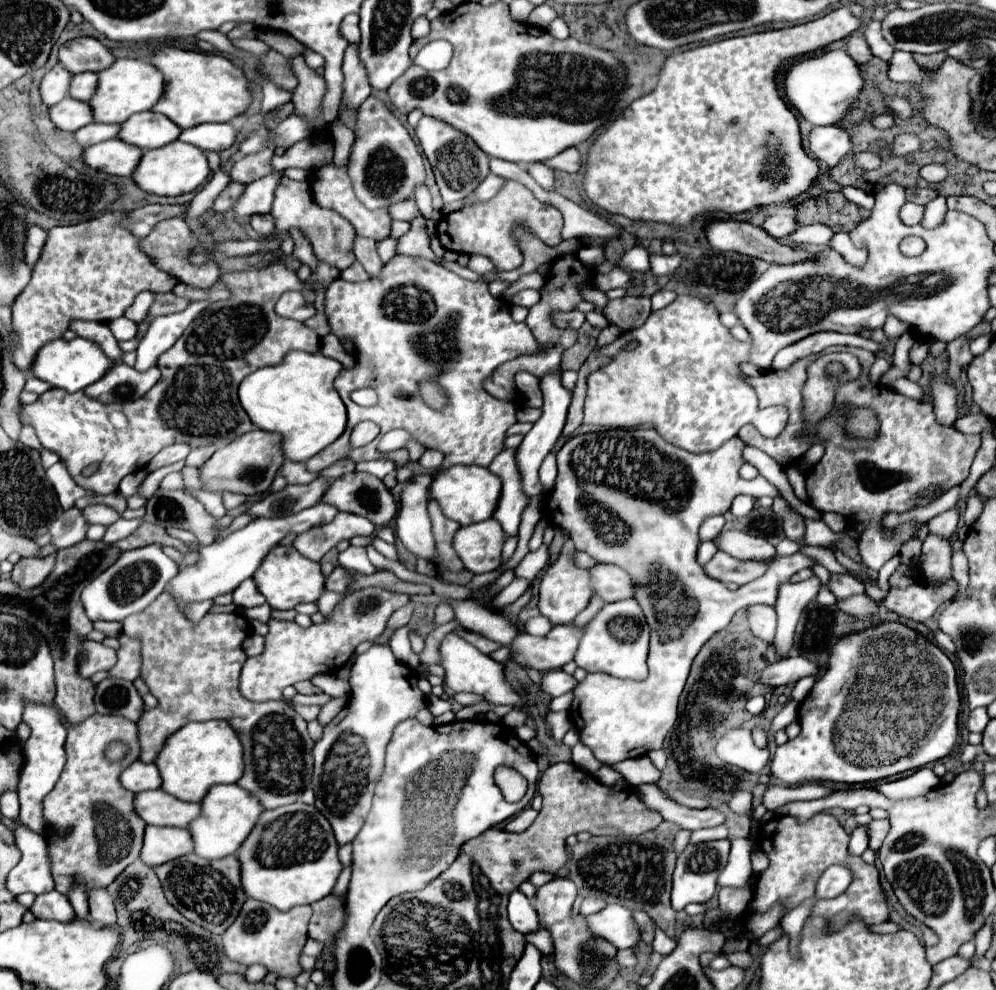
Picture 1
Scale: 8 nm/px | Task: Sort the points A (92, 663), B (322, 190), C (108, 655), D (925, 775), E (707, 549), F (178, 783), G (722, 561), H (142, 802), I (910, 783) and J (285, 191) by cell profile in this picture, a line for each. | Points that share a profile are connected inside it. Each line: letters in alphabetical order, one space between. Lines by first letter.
A C
B
D I
E
F
G
H
J

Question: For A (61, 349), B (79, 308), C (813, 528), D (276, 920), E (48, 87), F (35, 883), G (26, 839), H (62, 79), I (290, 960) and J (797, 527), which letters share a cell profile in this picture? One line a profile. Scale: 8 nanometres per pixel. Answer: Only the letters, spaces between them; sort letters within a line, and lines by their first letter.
A
B
C
D I
E H
F G
J

